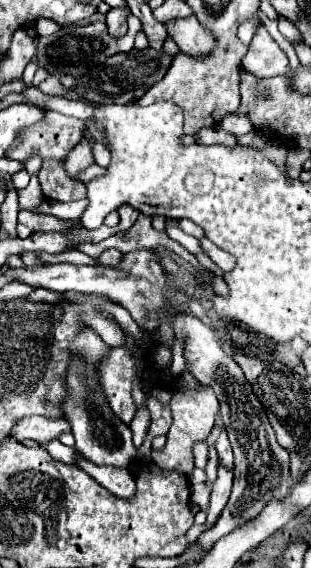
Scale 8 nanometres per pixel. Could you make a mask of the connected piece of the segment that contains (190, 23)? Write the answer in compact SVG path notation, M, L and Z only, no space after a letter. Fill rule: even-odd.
M196 16L168 20L164 26L166 26L168 36L186 54L202 58L202 56L208 56L214 48L214 38L210 36L210 32L206 32L206 28L202 28Z

